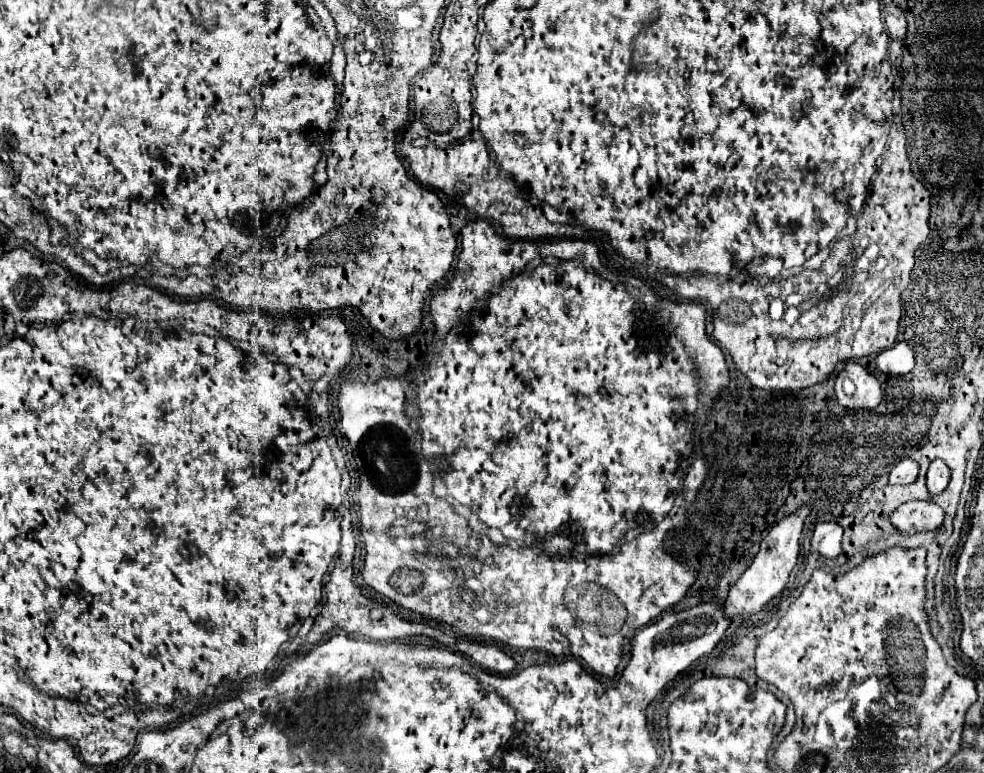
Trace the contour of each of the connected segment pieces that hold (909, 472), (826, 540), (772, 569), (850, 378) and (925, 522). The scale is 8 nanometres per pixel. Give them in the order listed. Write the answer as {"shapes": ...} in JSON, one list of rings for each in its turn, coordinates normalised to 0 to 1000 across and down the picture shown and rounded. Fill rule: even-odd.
{"shapes":[[[[918,592],[903,611],[903,626],[926,626],[926,624],[930,624],[932,611],[934,611],[934,600],[928,592]]],[[[834,675],[828,680],[824,693],[824,706],[838,722],[849,724],[855,717],[857,683],[849,675]]],[[[814,655],[808,665],[796,670],[794,675],[790,675],[782,691],[773,699],[773,709],[769,714],[769,719],[765,722],[763,732],[753,743],[753,748],[747,753],[747,758],[741,763],[741,771],[737,776],[737,794],[741,802],[745,799],[753,799],[753,797],[765,797],[769,792],[773,792],[782,776],[786,776],[800,755],[802,740],[806,737],[806,732],[810,730],[810,719],[812,719],[812,693],[816,686],[816,675],[822,665],[820,655]]],[[[859,468],[857,479],[851,484],[849,510],[859,528],[881,528],[887,530],[897,517],[897,505],[893,492],[877,476],[873,468]]],[[[922,649],[905,665],[905,678],[920,693],[948,688],[958,675],[958,660],[948,649]]]]}

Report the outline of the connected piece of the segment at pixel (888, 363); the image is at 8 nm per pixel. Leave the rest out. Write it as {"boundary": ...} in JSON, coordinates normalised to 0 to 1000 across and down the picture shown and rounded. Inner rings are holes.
{"boundary":[[[912,442],[908,450],[897,453],[891,463],[889,463],[889,473],[891,479],[895,479],[897,484],[903,486],[920,486],[928,479],[928,453],[922,448],[922,442]]]}

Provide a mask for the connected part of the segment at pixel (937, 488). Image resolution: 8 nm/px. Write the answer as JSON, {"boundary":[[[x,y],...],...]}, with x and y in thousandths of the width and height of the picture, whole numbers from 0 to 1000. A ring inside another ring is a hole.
{"boundary":[[[950,595],[946,598],[944,608],[942,608],[942,631],[946,639],[956,639],[962,626],[964,626],[964,605],[960,603],[958,595]]]}

